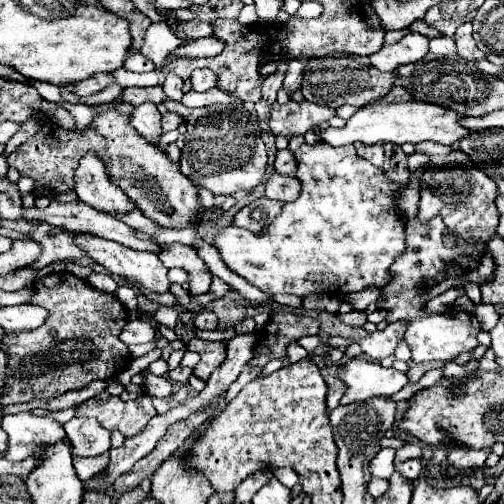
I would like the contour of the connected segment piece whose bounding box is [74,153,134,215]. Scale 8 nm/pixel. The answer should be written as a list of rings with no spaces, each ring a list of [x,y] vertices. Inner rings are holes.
[[[96,153],[82,157],[76,171],[76,195],[86,205],[102,213],[128,213],[134,209],[134,203],[108,181],[106,167]]]

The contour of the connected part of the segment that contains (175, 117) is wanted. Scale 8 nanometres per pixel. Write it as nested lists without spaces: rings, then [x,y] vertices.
[[[166,113],[166,115],[162,117],[162,129],[164,129],[164,131],[178,129],[182,123],[184,123],[184,117],[178,115],[178,113]]]

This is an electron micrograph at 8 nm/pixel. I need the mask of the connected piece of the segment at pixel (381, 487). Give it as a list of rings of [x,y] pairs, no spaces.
[[[378,477],[370,479],[370,483],[368,483],[368,491],[370,491],[372,497],[384,495],[386,493],[386,487],[388,487],[388,481],[386,479],[378,479]]]

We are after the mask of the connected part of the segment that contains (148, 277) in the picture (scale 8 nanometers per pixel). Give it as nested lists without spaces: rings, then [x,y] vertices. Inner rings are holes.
[[[78,235],[78,247],[82,247],[82,251],[96,263],[104,265],[112,275],[120,275],[126,277],[128,281],[152,291],[152,293],[166,293],[170,291],[170,281],[168,281],[168,269],[162,265],[162,261],[158,259],[158,255],[148,253],[148,251],[134,251],[128,249],[116,241],[108,241],[102,237],[92,237],[92,235]]]

